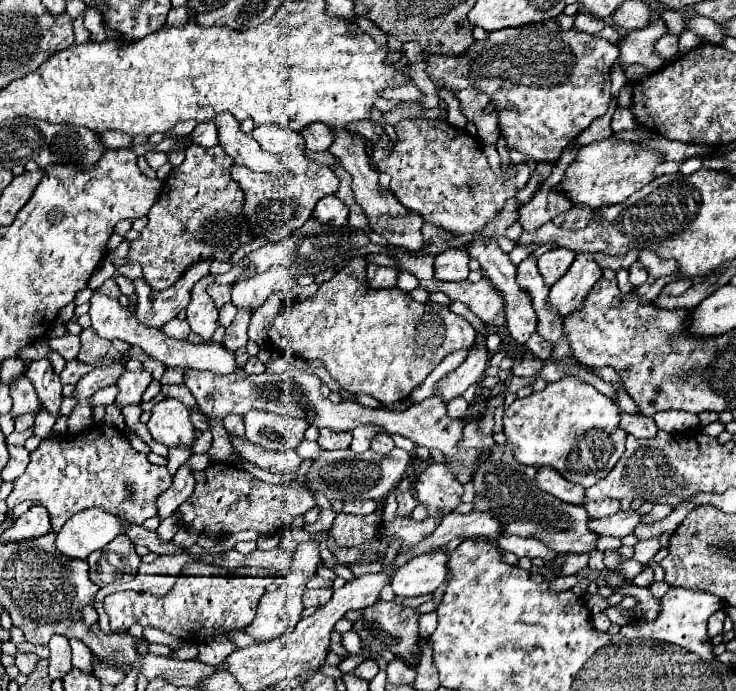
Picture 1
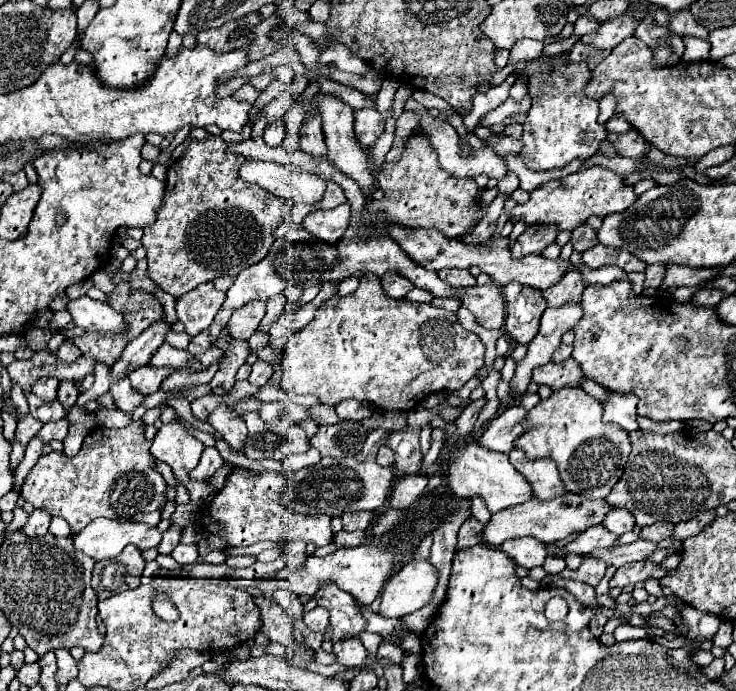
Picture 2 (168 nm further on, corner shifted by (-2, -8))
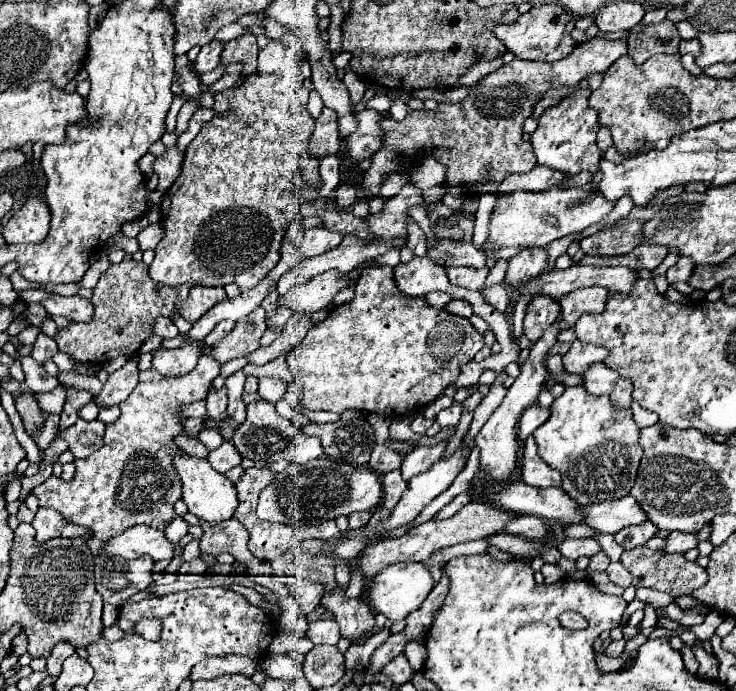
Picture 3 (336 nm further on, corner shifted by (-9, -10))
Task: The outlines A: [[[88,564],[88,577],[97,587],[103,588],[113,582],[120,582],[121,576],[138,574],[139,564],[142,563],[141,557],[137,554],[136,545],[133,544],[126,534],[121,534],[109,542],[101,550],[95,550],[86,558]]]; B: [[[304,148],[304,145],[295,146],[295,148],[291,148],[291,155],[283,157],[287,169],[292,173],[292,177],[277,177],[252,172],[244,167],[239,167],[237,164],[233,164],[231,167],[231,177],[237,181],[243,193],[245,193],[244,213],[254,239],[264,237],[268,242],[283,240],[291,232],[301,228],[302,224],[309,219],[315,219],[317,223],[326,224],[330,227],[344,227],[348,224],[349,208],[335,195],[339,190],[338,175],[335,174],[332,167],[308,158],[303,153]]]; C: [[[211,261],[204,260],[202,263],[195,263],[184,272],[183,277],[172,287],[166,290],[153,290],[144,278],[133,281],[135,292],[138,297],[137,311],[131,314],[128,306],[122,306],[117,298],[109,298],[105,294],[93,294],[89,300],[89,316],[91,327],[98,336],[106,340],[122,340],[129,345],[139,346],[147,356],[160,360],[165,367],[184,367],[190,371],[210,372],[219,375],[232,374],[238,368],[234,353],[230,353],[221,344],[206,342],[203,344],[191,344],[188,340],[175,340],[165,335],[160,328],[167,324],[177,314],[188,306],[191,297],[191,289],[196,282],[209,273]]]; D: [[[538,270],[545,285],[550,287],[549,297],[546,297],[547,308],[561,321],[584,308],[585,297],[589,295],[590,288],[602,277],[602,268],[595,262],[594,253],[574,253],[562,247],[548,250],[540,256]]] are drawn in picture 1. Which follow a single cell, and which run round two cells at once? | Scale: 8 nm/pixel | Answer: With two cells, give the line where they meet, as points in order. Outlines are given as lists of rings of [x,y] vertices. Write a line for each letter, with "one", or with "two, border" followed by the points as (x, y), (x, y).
A: one
B: two, border (334, 195), (326, 195), (314, 205), (311, 213), (312, 218)
C: two, border (135, 314), (143, 324), (159, 329)
D: two, border (576, 253), (568, 269), (550, 287)

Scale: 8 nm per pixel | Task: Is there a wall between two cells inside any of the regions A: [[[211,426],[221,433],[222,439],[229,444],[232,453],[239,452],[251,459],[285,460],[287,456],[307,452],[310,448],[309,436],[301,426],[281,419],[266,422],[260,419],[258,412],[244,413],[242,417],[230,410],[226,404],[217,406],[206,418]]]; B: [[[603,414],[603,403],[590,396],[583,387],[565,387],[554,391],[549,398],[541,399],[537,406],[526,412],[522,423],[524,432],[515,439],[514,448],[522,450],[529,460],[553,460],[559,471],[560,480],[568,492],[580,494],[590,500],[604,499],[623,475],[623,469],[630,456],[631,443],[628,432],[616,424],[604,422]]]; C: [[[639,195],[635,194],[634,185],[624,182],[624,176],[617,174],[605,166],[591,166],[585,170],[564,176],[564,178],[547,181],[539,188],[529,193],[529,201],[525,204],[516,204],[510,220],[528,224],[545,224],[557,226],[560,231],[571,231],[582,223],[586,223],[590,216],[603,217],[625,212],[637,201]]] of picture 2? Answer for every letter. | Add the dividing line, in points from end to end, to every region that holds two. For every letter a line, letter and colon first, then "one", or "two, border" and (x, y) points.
A: two, border (242, 417), (247, 428), (242, 447), (244, 453)
B: one
C: one

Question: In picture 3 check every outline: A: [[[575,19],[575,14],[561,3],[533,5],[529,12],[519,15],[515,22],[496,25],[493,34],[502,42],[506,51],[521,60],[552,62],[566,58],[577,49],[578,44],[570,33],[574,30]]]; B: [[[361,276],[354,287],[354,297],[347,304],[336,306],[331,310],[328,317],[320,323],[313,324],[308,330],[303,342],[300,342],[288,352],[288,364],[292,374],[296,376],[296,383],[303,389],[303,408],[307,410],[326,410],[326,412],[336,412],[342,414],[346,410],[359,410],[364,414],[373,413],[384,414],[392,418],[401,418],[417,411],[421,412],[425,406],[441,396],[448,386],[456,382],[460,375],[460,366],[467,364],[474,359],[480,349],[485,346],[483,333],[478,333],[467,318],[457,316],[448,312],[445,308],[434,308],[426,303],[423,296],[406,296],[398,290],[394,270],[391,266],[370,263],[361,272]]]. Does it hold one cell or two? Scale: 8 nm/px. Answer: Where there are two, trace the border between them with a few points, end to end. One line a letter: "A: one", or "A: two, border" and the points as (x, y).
A: one
B: one

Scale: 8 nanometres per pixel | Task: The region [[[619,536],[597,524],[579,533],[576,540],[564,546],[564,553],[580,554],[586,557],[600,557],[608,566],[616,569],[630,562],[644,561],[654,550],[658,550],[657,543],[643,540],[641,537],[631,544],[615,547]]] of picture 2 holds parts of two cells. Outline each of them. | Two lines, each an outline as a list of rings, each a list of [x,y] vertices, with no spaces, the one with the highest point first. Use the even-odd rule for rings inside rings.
[[[597,524],[595,527],[587,528],[587,531],[579,533],[576,540],[569,542],[564,546],[564,553],[580,554],[586,556],[592,551],[598,549],[610,549],[618,543],[619,536],[612,535],[612,532]]]
[[[639,537],[631,544],[610,549],[598,549],[588,553],[586,557],[600,557],[600,560],[603,560],[605,564],[617,569],[630,562],[644,561],[654,550],[658,550],[656,542],[643,540]]]

